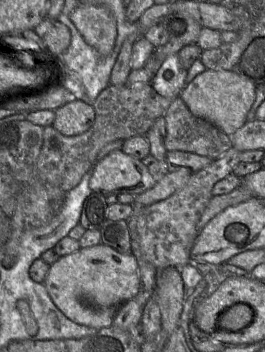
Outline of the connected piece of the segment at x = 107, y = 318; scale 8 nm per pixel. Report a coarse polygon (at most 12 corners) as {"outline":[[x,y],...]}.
{"outline":[[100,243],[60,256],[43,284],[100,329],[138,294],[138,263]]}

